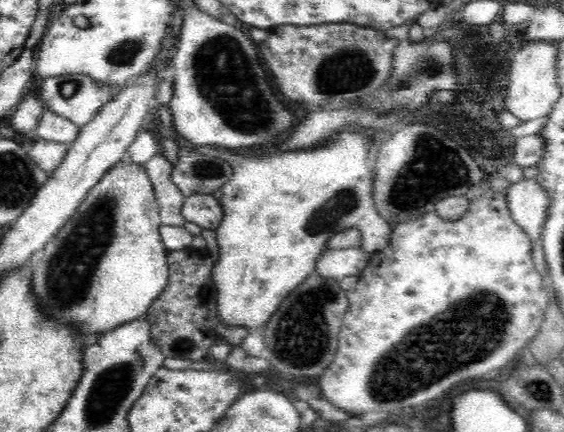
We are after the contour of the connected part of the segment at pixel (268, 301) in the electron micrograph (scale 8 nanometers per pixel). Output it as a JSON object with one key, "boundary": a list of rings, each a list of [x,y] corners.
{"boundary":[[[339,131],[337,135],[333,135],[327,139],[325,145],[321,147],[311,147],[311,149],[295,149],[295,151],[281,151],[277,155],[259,155],[259,157],[247,157],[244,154],[231,154],[221,148],[211,148],[209,146],[197,146],[193,148],[197,153],[203,156],[222,155],[225,160],[231,164],[233,168],[233,175],[231,179],[222,187],[222,197],[220,199],[223,208],[223,221],[216,230],[217,244],[219,244],[219,260],[214,264],[212,269],[212,280],[217,290],[216,297],[216,316],[219,321],[225,325],[233,325],[233,327],[247,327],[247,329],[255,329],[255,327],[265,327],[269,323],[269,318],[277,308],[281,305],[281,301],[289,296],[301,283],[314,274],[316,269],[317,256],[326,250],[329,239],[340,233],[345,229],[359,229],[362,231],[362,249],[367,250],[370,254],[385,250],[389,246],[392,237],[392,228],[389,222],[386,222],[381,214],[377,211],[373,199],[373,186],[374,186],[374,159],[369,164],[369,157],[371,157],[372,147],[374,141],[372,137],[365,137],[361,133],[349,133],[349,131]]]}

